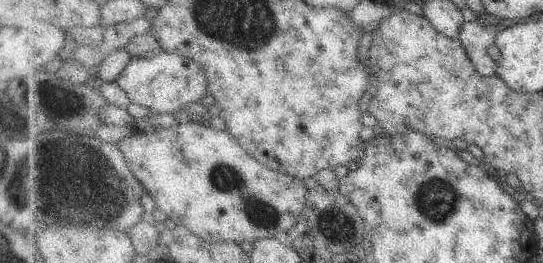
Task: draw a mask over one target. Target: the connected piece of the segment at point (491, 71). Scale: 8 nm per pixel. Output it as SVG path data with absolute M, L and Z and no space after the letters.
M468 21L463 25L459 38L466 46L467 52L471 57L471 62L484 77L496 74L497 64L489 56L487 50L493 44L496 34L503 28L503 25L482 24L481 21Z

